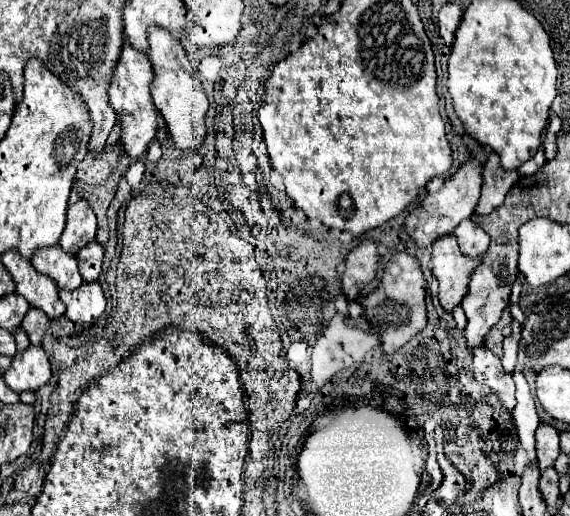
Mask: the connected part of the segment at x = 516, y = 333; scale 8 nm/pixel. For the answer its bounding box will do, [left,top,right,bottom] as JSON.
[501,321,521,373]

